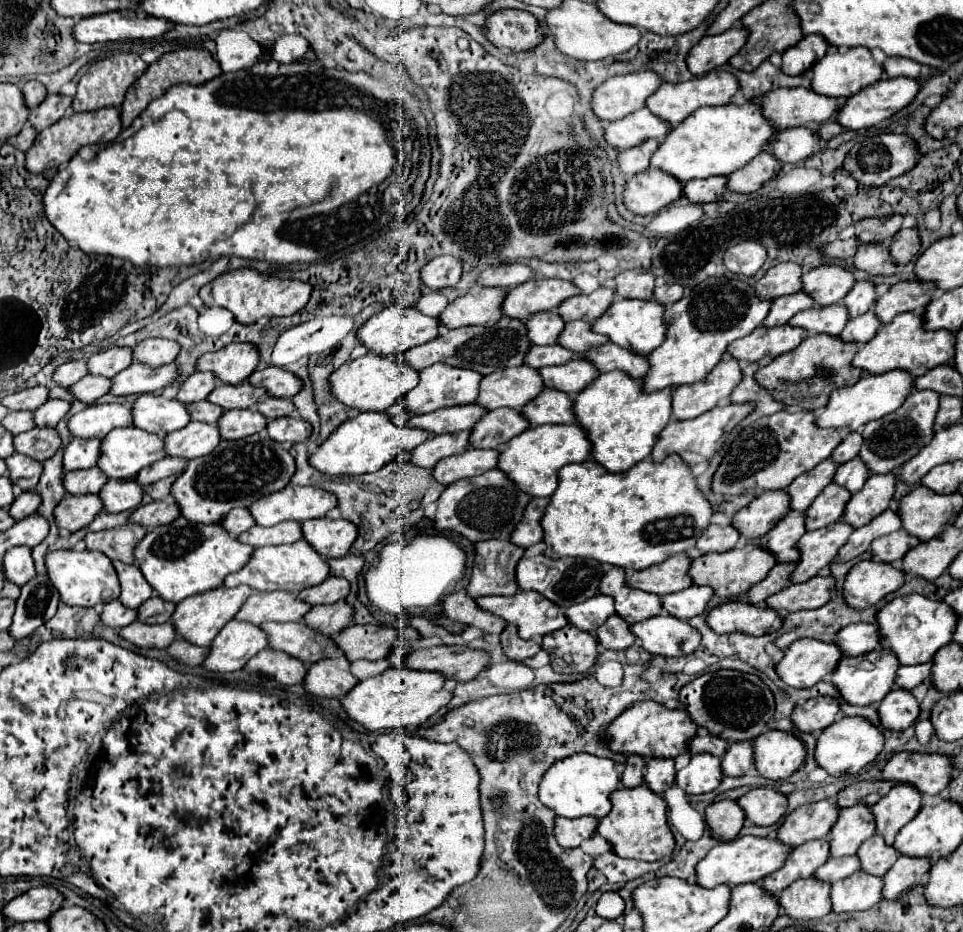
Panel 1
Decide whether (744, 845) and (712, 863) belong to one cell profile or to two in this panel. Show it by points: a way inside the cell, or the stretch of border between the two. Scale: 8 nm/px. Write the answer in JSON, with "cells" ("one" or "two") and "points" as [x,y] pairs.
{"cells":"one","points":[[730,855]]}

